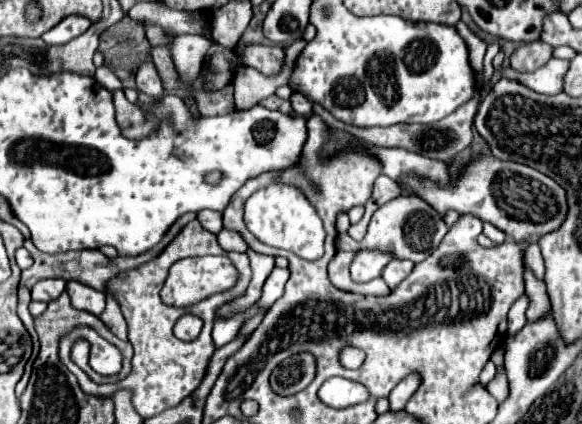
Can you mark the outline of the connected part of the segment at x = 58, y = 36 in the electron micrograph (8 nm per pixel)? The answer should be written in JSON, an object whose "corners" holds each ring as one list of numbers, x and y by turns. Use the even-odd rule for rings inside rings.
{"corners":[[67,16,53,30,45,32,41,38,45,44,67,44,73,38,81,36,89,26,91,22,85,16]]}

